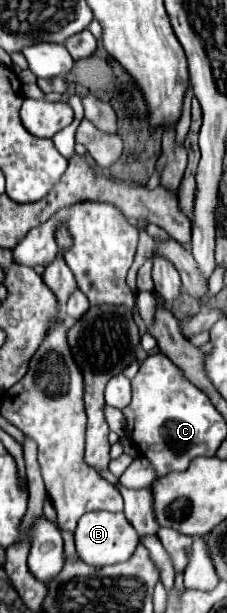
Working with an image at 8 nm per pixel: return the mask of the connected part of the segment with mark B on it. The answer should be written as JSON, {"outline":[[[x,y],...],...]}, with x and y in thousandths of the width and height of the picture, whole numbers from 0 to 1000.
{"outline":[[[405,834],[379,837],[335,860],[335,896],[352,912],[405,925],[467,925],[511,922],[581,909],[590,896],[617,886],[608,869],[590,869],[581,856],[555,850],[546,837],[485,837],[485,834]]]}

